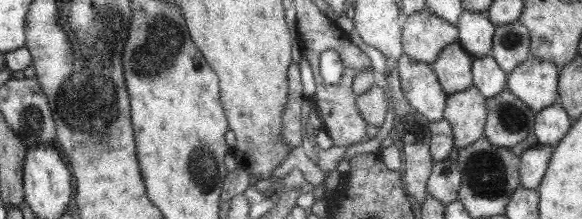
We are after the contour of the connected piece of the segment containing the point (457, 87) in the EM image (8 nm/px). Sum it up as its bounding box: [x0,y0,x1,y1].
[431,42,474,95]

